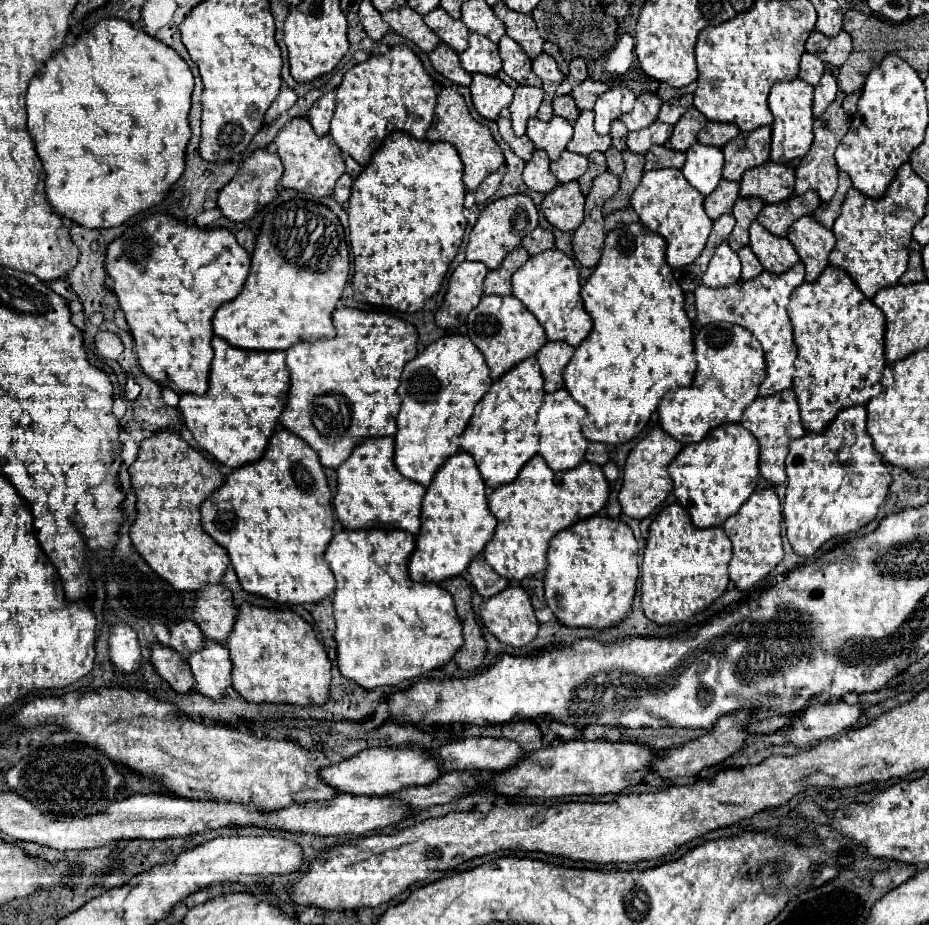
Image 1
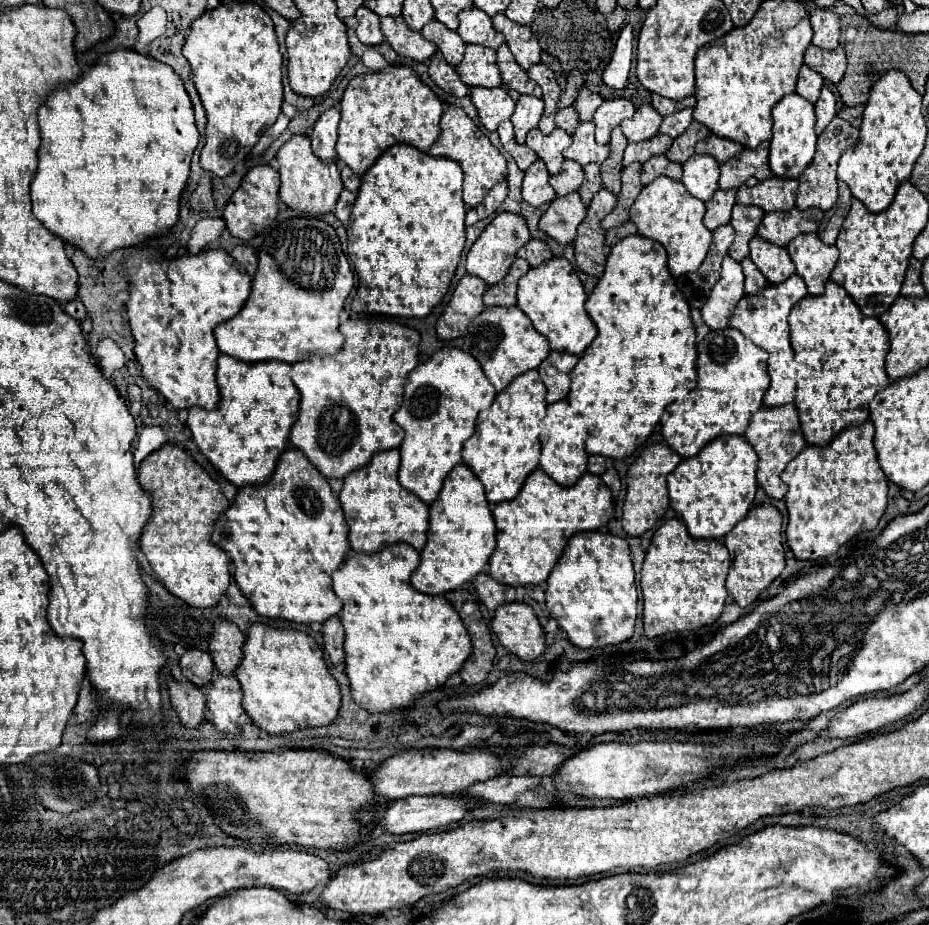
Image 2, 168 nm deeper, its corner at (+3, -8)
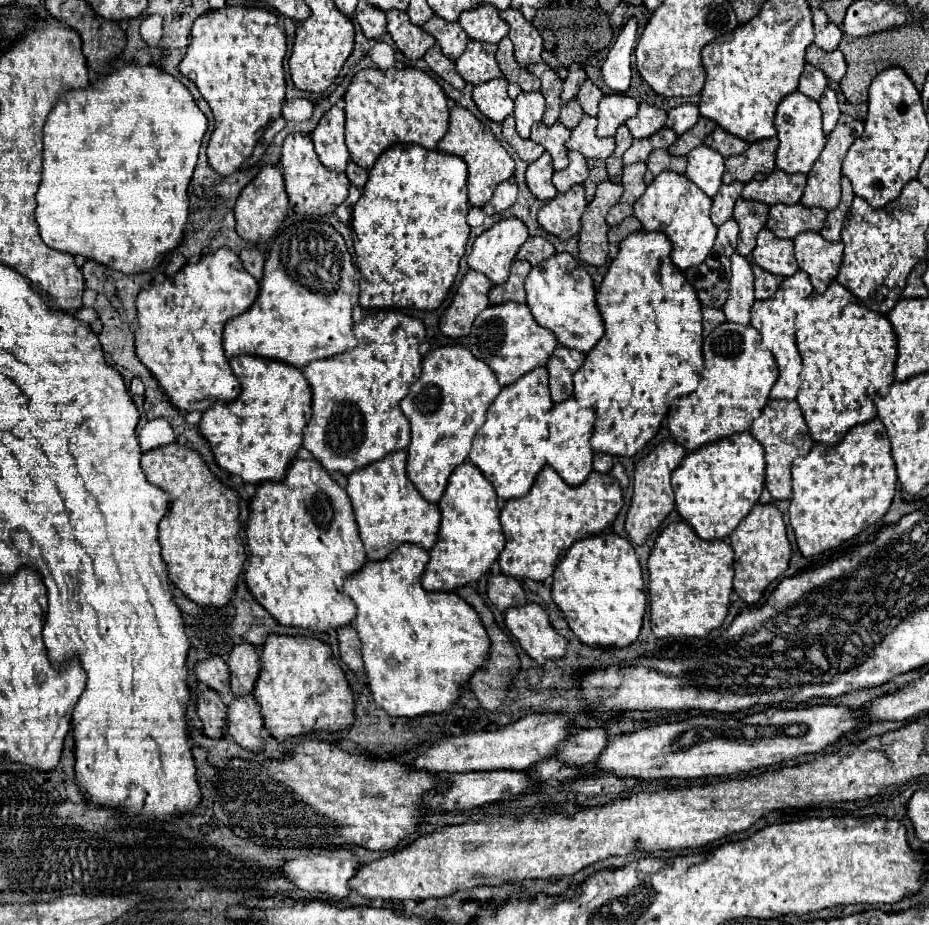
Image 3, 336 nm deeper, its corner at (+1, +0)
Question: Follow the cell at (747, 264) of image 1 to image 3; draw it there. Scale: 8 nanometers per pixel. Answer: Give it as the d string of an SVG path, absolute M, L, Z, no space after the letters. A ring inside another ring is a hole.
M752 262L752 272L754 272L754 288L756 288L756 298L758 300L770 298L778 290L780 282L784 280L784 276L776 276L776 274L770 274L770 272L762 270L756 262Z

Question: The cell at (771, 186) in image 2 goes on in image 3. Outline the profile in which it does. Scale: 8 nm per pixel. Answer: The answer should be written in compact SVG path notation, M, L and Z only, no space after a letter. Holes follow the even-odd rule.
M774 170L764 180L750 180L744 184L742 198L758 200L768 206L772 204L798 204L802 190L806 184L806 174L786 174L782 170Z

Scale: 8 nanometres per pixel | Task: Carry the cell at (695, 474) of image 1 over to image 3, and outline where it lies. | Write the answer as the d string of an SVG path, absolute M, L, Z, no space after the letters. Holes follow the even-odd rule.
M740 432L718 442L706 444L682 460L682 464L672 472L672 488L676 494L676 510L678 514L694 528L694 532L704 540L726 538L738 522L750 512L750 508L758 502L762 488L764 488L764 448L762 444L750 434Z

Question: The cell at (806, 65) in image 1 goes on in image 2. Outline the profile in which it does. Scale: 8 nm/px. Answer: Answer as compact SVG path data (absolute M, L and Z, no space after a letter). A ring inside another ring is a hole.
M802 66L798 86L796 86L796 94L800 94L802 98L806 98L806 100L810 100L814 104L818 100L818 96L820 96L822 86L824 86L824 78L818 72L814 72L812 68Z

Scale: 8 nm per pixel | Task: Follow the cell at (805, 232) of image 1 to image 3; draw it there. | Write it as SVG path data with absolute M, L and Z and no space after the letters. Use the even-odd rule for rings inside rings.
M802 232L794 238L794 254L800 270L804 270L816 292L824 292L836 278L842 260L842 242L828 242L818 232Z

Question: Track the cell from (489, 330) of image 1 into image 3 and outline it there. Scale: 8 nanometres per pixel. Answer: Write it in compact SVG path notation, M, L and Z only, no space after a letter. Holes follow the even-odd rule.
M504 302L504 304L488 306L484 312L476 316L468 346L476 358L484 360L492 368L500 386L508 386L526 372L544 366L550 354L554 352L554 348L558 346L558 340L550 330L536 324L526 304Z

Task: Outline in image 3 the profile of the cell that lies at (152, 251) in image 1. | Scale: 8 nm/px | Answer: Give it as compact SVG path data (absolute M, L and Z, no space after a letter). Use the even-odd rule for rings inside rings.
M218 248L194 264L186 264L162 284L152 284L138 294L136 356L160 382L176 408L202 412L218 400L228 402L240 394L240 382L222 352L222 328L226 320L246 312L256 296L258 282L244 270L238 254L230 248Z

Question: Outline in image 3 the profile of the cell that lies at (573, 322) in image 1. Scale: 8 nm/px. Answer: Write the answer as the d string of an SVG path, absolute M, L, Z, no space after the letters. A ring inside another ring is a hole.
M554 254L546 262L532 266L526 276L526 304L534 320L552 330L558 342L566 348L590 352L604 334L604 322L596 308L596 292L590 274L570 254Z

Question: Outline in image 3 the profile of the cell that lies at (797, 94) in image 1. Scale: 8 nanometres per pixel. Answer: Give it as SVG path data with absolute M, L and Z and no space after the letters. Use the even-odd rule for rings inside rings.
M792 92L780 100L774 124L778 132L776 136L780 140L776 150L776 168L788 174L794 174L794 172L808 174L812 164L818 160L820 152L824 150L824 142L826 142L826 134L822 132L822 114L820 114L818 102L810 100L800 92Z

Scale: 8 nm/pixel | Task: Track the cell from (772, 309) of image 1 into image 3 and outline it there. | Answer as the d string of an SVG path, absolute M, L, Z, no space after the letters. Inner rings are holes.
M798 270L796 274L792 274L790 278L784 278L780 288L774 292L772 298L768 300L756 300L752 306L752 320L750 326L754 326L760 334L762 334L762 344L774 354L780 376L776 380L776 384L772 386L770 398L782 398L782 400L792 400L796 398L796 394L800 392L802 380L800 380L800 372L802 372L802 358L800 352L796 348L796 340L794 340L794 300L796 298L806 298L812 292L812 284L810 278L806 276L806 272Z

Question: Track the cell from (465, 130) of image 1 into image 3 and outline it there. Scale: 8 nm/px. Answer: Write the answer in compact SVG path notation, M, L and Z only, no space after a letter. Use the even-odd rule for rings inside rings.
M454 106L450 110L450 126L444 138L438 142L438 150L446 154L456 154L468 164L468 200L472 206L478 208L482 208L490 200L494 188L500 182L508 180L514 172L514 160L500 144L500 140L490 132L486 124L482 124L470 110L462 106Z

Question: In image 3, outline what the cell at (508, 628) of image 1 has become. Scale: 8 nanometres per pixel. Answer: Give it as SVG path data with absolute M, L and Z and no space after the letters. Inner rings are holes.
M536 602L508 608L504 622L524 652L538 664L544 664L550 658L558 660L566 654L566 638L550 626L548 614Z

